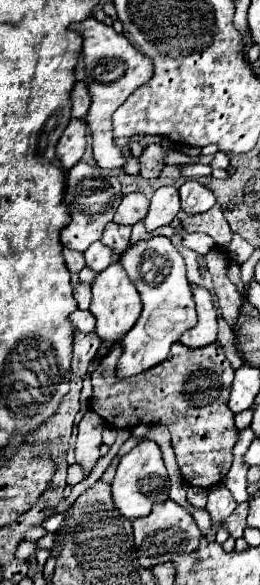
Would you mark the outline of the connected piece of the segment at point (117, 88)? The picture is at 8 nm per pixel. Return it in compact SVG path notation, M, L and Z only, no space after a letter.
M89 17L81 25L73 25L73 29L77 29L83 35L83 59L87 65L87 73L91 75L91 109L85 121L91 129L95 161L103 169L123 169L125 155L123 149L115 145L111 117L137 87L145 85L145 81L153 77L153 61L149 61L149 57L145 57L123 35L115 33L113 27L99 23L95 17Z

